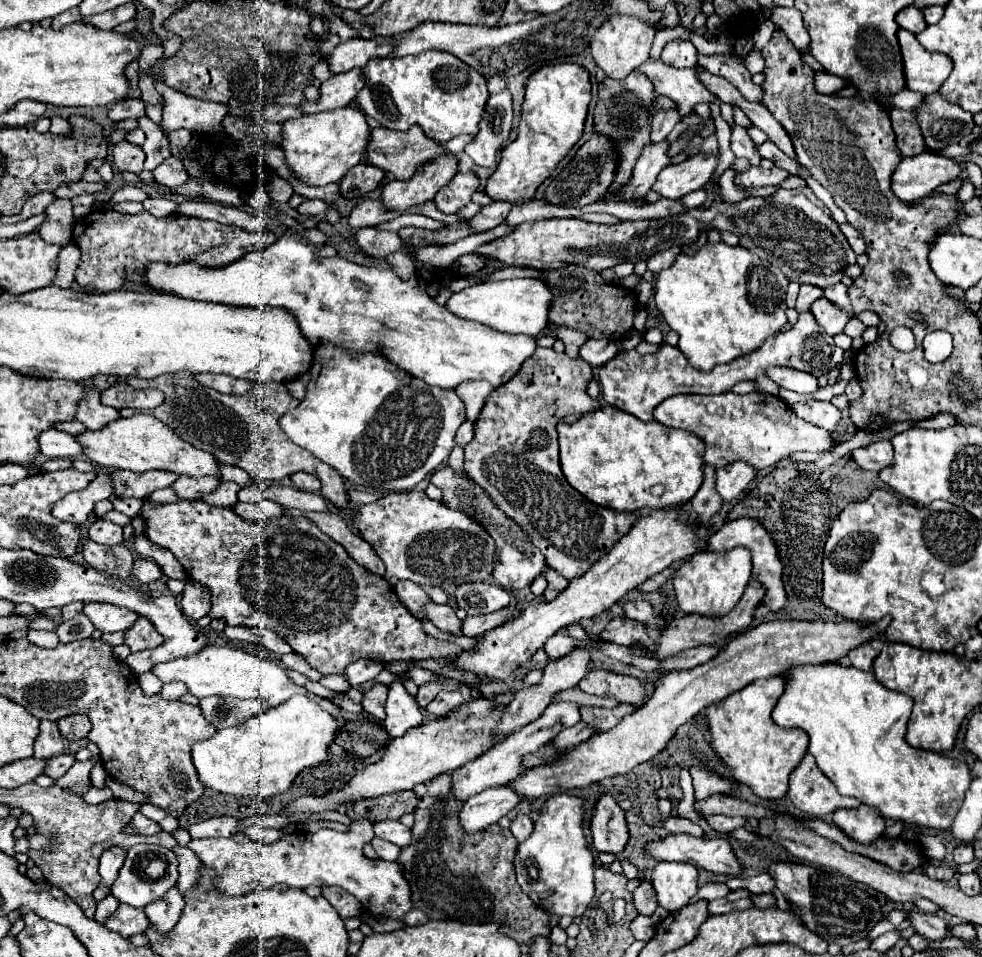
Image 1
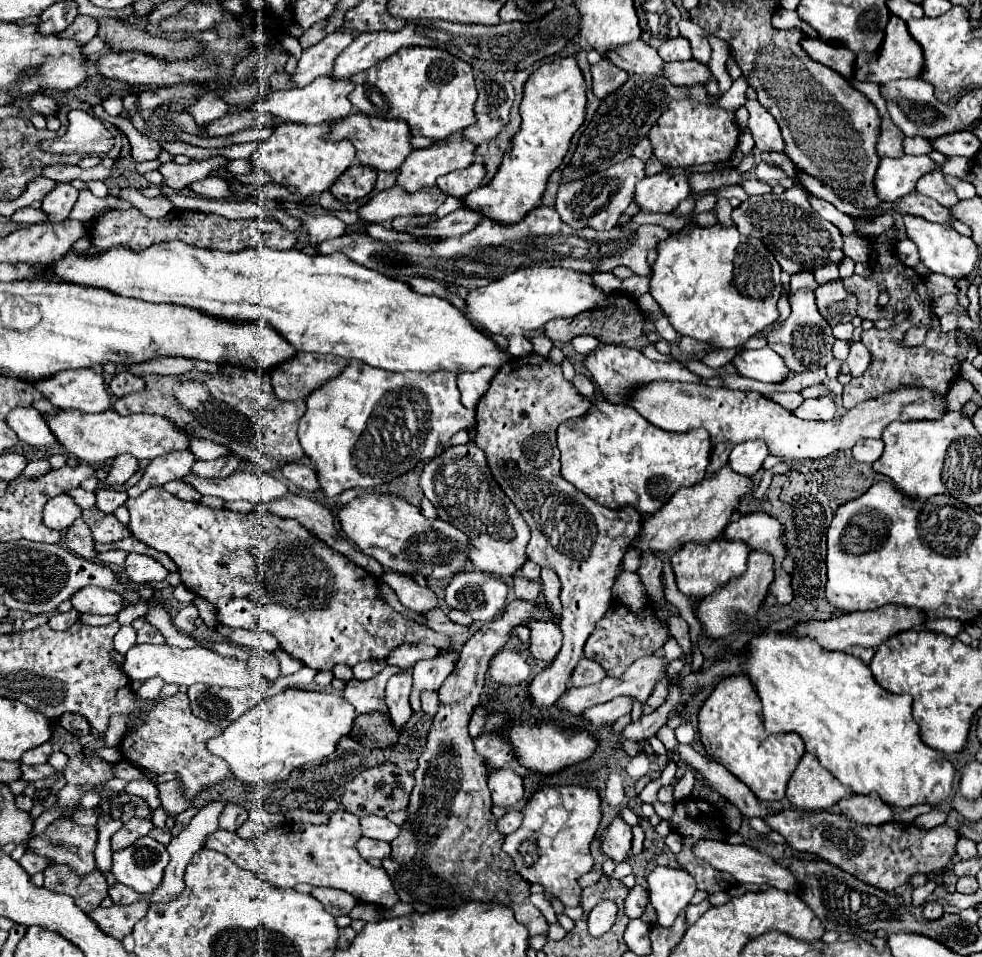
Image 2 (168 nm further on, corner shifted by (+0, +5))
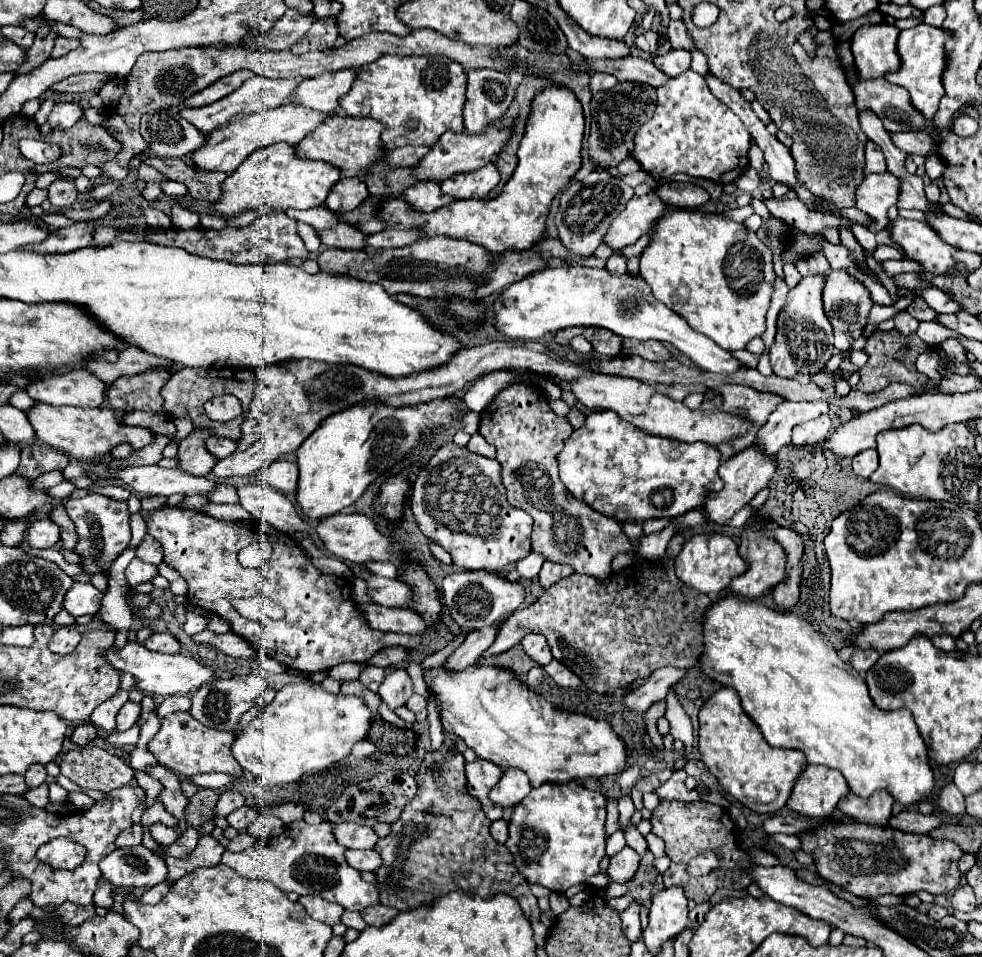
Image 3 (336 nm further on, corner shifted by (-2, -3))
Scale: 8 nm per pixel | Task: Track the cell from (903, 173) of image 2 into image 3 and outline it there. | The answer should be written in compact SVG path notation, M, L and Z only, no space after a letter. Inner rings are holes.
M887 171L881 175L863 177L861 185L855 191L855 207L869 217L865 225L869 231L879 233L887 229L887 209L897 201L897 183Z

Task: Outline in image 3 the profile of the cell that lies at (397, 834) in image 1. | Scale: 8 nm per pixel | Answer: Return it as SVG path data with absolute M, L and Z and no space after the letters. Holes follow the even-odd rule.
M351 821L337 823L333 835L345 849L373 849L379 839L371 827L361 827Z

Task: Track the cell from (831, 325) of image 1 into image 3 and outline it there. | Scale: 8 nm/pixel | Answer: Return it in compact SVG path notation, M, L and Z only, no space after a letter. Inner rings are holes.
M831 271L823 289L825 313L839 331L857 331L867 325L867 315L873 307L869 291L861 281L847 275L847 271Z

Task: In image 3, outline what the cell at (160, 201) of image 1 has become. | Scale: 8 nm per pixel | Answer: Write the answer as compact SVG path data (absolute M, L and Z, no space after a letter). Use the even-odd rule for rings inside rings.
M147 207L145 209L145 219L147 219L147 225L153 225L153 227L171 227L171 219L169 219L169 215L165 215L163 211L159 211L159 209L153 209L153 207Z

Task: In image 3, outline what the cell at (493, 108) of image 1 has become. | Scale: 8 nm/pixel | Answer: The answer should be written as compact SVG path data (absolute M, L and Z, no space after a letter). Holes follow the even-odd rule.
M467 71L467 101L463 107L465 129L481 133L495 119L501 119L513 101L509 77L499 71Z

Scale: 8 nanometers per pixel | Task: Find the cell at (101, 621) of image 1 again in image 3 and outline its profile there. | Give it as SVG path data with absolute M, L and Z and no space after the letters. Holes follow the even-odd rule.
M73 583L71 589L65 593L63 607L73 615L97 615L101 607L101 591L97 591L91 583Z

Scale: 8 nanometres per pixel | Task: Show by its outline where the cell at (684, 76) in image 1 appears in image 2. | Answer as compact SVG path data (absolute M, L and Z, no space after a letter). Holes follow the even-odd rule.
M635 41L627 47L619 47L615 55L607 57L617 67L625 69L627 73L647 73L647 75L665 75L663 67L665 61L659 57L657 49L643 41Z

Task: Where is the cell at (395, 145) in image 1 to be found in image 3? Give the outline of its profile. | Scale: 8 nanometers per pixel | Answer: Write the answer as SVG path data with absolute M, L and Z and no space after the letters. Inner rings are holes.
M341 113L329 115L319 127L315 127L309 135L305 135L295 145L295 155L301 159L317 159L335 165L343 177L357 177L359 173L369 171L373 163L377 163L377 155L381 155L381 131L383 123L371 117L345 117Z

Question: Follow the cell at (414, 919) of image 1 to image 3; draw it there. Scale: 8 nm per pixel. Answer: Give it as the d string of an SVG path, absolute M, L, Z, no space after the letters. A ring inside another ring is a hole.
M369 905L365 911L361 911L363 919L367 925L385 925L387 921L391 921L399 911L393 907L385 907L385 905Z

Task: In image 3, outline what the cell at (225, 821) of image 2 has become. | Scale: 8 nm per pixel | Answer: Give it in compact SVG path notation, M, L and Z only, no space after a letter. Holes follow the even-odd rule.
M239 807L237 811L229 813L225 819L227 819L227 823L229 823L231 827L235 827L237 831L245 831L257 817L259 817L259 813L257 813L255 809L251 809L251 807Z

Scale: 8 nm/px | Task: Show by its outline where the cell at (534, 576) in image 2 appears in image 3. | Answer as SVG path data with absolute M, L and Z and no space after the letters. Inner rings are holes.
M531 551L525 559L521 559L521 561L517 563L517 571L521 573L523 579L535 579L535 577L539 575L539 569L541 569L543 563L545 563L545 557Z

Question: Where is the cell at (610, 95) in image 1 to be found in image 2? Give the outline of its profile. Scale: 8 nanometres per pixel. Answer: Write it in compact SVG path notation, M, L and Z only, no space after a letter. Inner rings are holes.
M601 59L597 65L591 65L591 77L593 77L593 93L597 99L605 99L607 95L615 93L619 87L625 85L629 79L629 73L619 69L607 59Z

